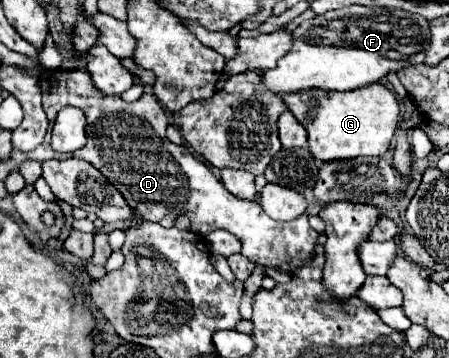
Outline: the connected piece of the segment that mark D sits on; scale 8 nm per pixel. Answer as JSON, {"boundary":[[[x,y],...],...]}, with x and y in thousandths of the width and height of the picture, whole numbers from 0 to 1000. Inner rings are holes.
{"boundary":[[[136,190],[91,207],[87,240],[109,352],[122,346],[127,313],[154,291],[189,307],[198,330],[198,391],[194,408],[171,419],[163,436],[203,453],[243,508],[252,508],[318,615],[359,620],[359,609],[381,587],[376,559],[412,559],[412,603],[421,603],[430,648],[461,659],[479,637],[510,642],[541,676],[546,721],[572,743],[661,760],[697,726],[710,648],[688,631],[684,598],[648,620],[617,620],[586,592],[581,570],[523,553],[474,492],[461,458],[439,447],[430,430],[408,425],[416,419],[412,408],[394,408],[372,391],[367,363],[376,335],[341,263],[318,263],[301,285],[278,285],[269,268],[229,268],[207,240],[194,196]]]}

